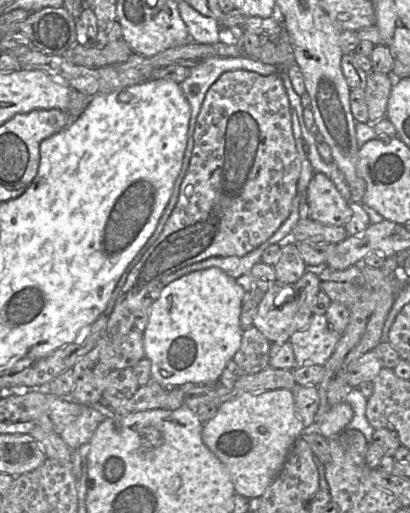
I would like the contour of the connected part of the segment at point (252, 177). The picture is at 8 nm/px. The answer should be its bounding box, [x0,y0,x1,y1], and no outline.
[70,70,301,407]

